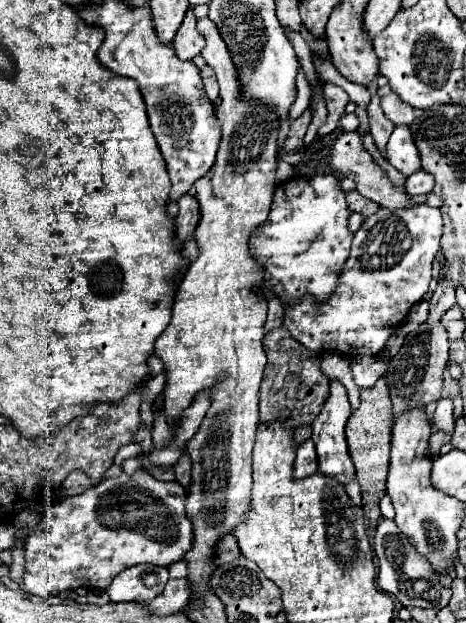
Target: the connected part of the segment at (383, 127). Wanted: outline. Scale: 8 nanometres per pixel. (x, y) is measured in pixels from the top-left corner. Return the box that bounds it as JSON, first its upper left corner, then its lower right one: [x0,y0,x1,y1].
[368,94,396,158]

